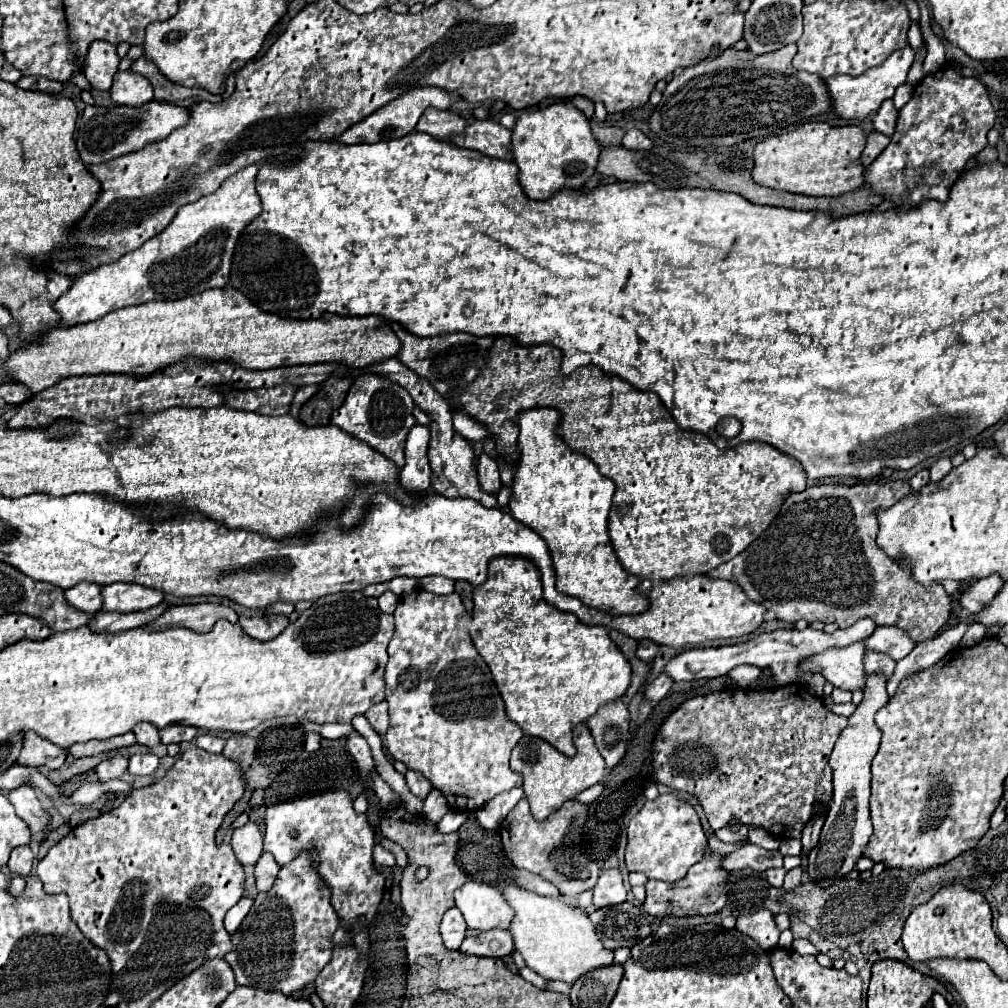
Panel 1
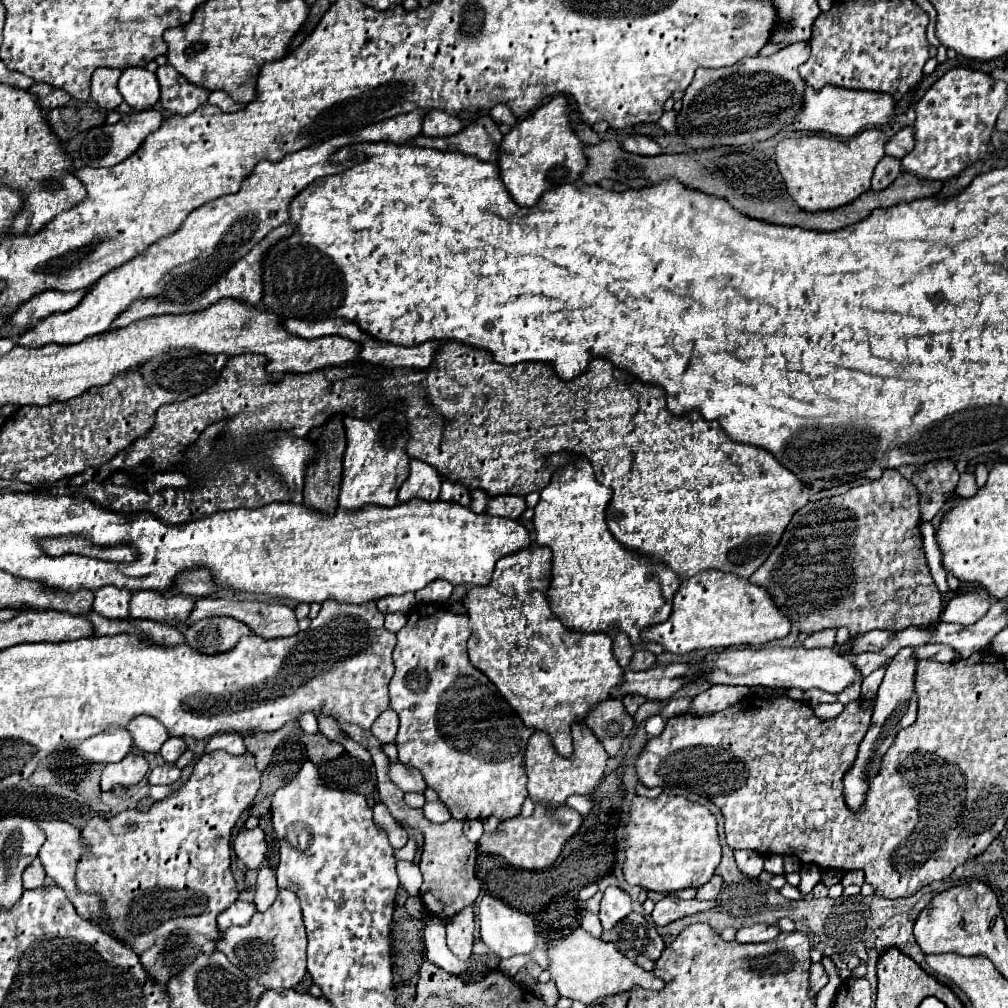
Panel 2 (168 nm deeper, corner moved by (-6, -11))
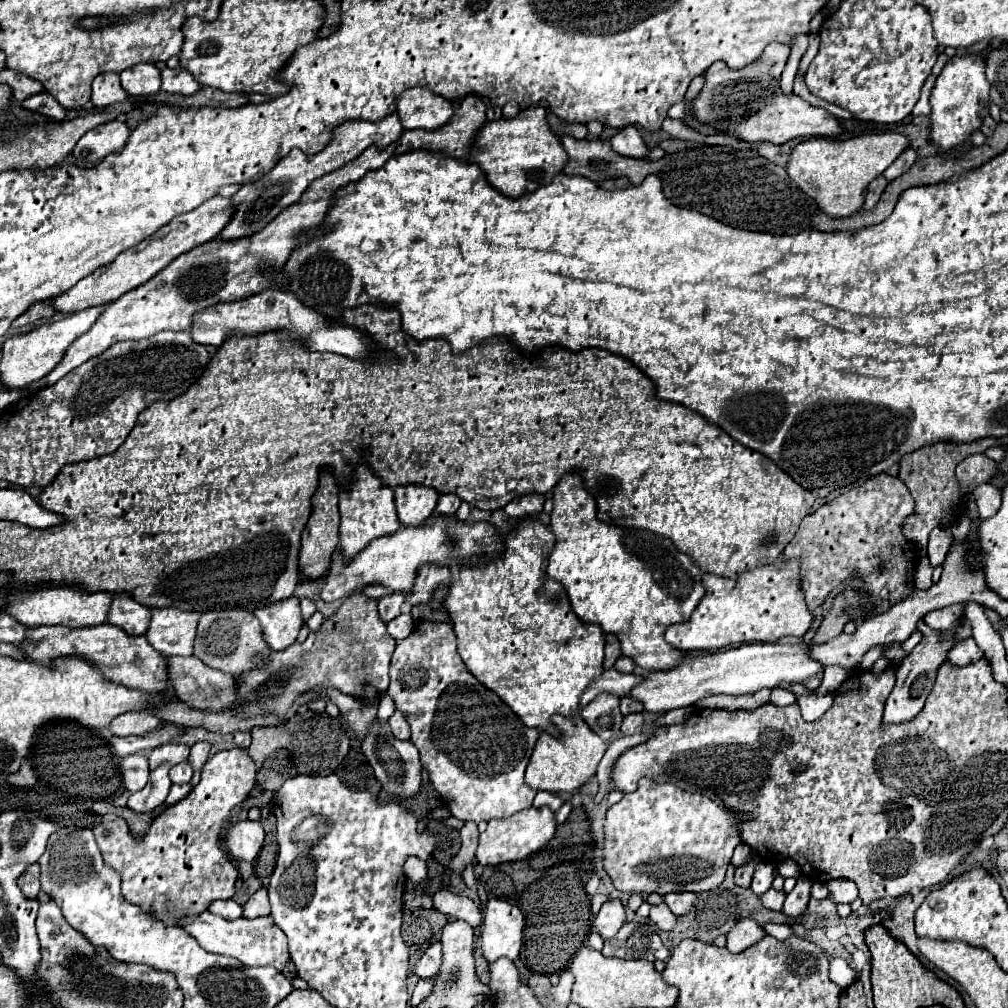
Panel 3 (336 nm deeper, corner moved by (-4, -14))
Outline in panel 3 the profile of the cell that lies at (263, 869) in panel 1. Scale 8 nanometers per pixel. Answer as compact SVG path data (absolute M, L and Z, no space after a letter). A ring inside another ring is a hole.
M259 889L257 893L253 893L249 897L249 901L243 905L243 917L247 919L257 919L269 915L269 897L267 897L267 889Z

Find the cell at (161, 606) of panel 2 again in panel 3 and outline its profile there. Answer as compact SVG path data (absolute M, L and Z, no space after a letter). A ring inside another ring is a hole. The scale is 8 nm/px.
M153 609L147 641L163 655L193 655L193 639L197 635L197 613L177 609Z

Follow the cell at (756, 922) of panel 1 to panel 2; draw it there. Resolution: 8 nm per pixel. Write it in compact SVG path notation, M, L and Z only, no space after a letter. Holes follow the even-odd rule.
M755 924L749 928L741 928L737 932L737 942L773 942L777 936L781 934L779 926L771 926L771 924Z

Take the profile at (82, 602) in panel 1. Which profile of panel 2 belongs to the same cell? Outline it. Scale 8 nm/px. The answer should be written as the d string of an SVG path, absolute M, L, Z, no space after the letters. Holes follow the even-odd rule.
M99 588L93 592L93 610L105 618L129 618L131 592L121 588Z

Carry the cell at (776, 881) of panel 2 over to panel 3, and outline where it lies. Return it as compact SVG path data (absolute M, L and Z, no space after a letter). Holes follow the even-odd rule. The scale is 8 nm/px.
M759 861L753 873L753 883L751 883L751 891L755 895L763 895L767 889L771 889L773 883L773 865L767 861Z

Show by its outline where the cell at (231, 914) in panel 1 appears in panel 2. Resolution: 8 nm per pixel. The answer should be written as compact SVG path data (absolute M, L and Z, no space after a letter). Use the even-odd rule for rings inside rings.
M237 900L231 908L227 908L227 912L223 912L217 918L219 930L225 932L231 926L245 926L253 918L255 912L257 912L257 908L255 908L253 902L241 902L241 900Z

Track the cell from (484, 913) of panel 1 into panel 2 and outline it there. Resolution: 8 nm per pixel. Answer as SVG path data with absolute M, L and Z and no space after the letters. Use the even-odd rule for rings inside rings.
M483 896L479 900L477 918L479 918L483 944L499 958L509 958L515 954L529 954L537 946L539 932L537 932L537 924L535 924L533 916L529 916L517 908L511 908L493 896Z

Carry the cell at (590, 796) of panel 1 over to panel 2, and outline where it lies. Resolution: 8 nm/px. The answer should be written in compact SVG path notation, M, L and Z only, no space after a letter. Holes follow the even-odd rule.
M569 796L567 806L577 810L581 816L587 816L591 812L591 808L595 806L595 802L589 796Z

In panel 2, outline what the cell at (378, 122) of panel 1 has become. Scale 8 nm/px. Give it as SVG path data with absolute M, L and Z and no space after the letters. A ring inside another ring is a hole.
M415 110L409 114L401 114L371 124L359 130L351 138L337 136L335 140L327 140L319 146L311 146L307 150L285 156L279 164L261 160L253 168L253 172L247 174L247 178L241 182L239 192L221 196L191 212L191 216L187 216L183 228L175 232L175 236L167 236L159 240L155 248L147 248L147 252L131 260L131 264L125 264L123 268L117 268L115 272L109 272L107 276L97 280L91 288L87 288L83 300L75 308L63 314L59 312L51 314L49 318L37 322L21 336L19 346L35 348L51 342L55 344L81 342L87 336L107 330L113 324L113 320L137 300L159 298L173 304L189 304L193 300L199 300L203 292L217 278L221 278L235 262L239 262L245 254L249 254L253 246L259 244L273 228L287 222L287 204L291 202L291 196L299 194L307 184L315 182L315 178L323 178L327 174L339 172L339 168L329 164L331 152L337 152L347 142L349 144L391 142L399 146L407 144L421 134L423 118L427 116L427 112L429 110Z

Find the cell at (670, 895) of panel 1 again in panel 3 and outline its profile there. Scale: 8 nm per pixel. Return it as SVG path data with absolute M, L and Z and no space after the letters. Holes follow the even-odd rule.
M665 903L653 905L653 907L651 907L651 913L649 913L649 919L651 919L659 929L663 929L663 931L673 929L673 925L677 923L677 917L665 907Z

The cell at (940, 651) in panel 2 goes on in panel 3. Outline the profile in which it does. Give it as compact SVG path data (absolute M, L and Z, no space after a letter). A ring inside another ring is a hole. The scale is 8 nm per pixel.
M967 639L965 643L959 643L957 647L953 647L953 651L949 651L949 661L953 665L969 665L979 661L981 657L983 657L983 651L977 647L973 639Z

